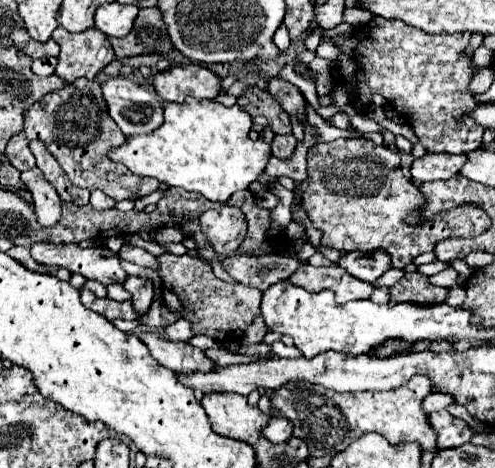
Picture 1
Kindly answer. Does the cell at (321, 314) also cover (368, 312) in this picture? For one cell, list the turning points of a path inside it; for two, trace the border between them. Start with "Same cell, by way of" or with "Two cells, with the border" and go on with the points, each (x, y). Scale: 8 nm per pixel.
Same cell, by way of (345, 316)

